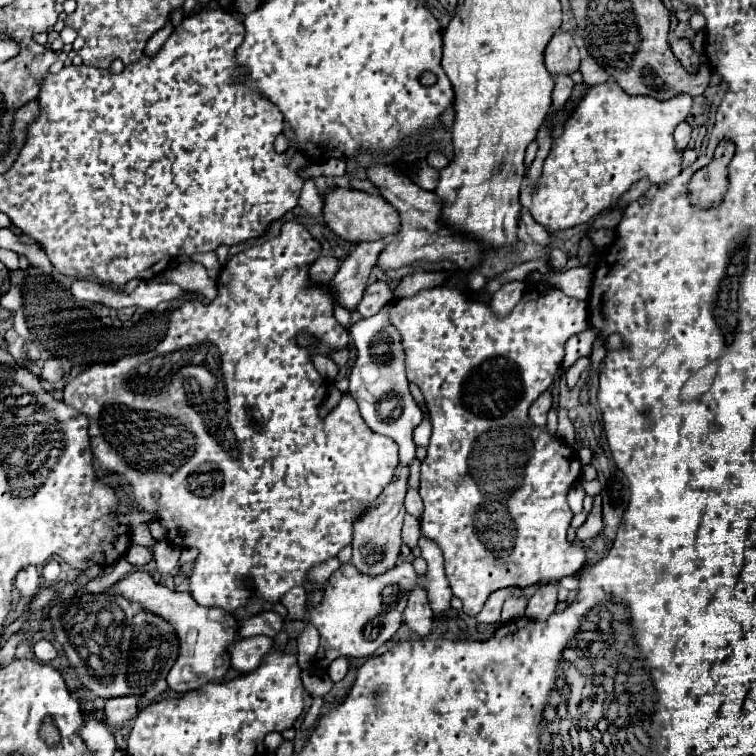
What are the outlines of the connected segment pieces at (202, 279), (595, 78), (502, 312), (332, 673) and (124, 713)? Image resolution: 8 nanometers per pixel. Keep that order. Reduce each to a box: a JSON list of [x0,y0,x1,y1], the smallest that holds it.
[[159,261,215,301],[581,59,607,85],[489,281,525,317],[327,657,347,681],[103,697,137,729]]

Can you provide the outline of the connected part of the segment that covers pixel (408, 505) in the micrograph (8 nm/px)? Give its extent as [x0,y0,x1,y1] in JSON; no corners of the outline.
[405,487,423,517]

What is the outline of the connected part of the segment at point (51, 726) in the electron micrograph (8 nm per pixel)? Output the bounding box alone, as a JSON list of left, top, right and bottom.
[39,719,59,747]

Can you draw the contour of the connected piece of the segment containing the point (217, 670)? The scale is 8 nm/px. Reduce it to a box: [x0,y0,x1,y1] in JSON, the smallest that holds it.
[109,571,237,693]

